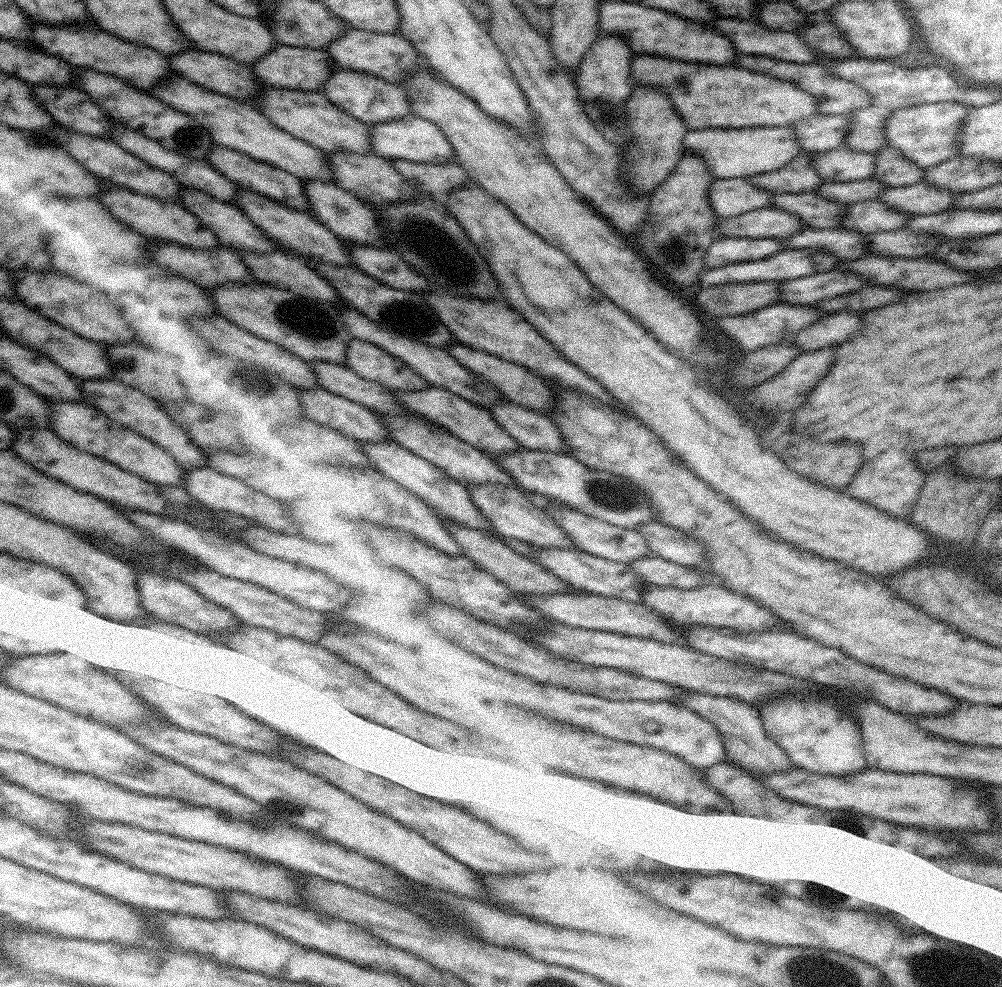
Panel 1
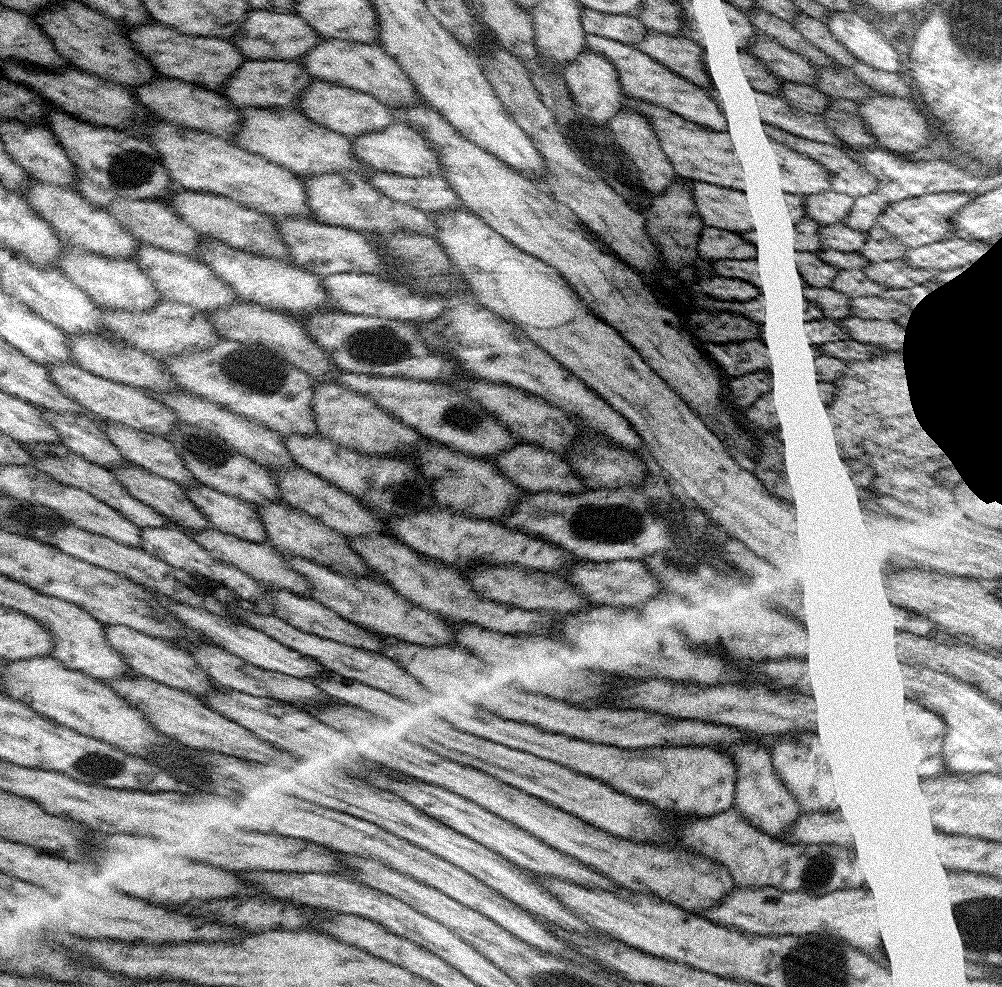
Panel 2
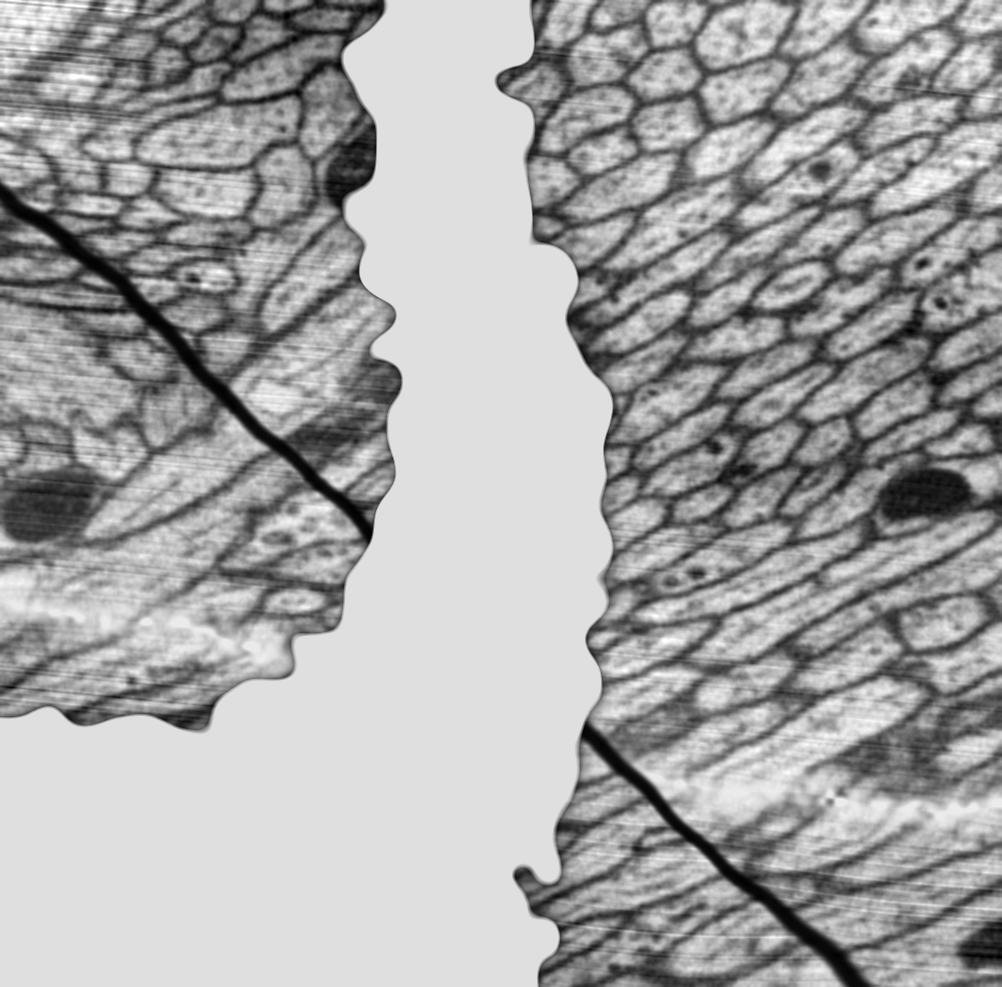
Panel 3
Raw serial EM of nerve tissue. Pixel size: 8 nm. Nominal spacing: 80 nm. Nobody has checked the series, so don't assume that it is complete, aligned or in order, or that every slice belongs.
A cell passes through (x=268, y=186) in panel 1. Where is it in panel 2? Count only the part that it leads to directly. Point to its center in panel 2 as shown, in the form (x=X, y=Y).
(x=234, y=223)

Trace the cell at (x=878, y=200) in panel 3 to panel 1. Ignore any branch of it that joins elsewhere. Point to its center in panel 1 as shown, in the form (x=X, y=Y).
(x=3, y=98)

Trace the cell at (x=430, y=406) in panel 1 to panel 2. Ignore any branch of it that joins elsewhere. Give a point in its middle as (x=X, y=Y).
(x=470, y=487)

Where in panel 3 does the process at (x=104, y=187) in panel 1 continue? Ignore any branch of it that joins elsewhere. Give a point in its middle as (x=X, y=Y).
(x=791, y=286)

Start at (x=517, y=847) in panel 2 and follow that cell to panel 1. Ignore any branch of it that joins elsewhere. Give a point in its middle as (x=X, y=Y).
(x=476, y=845)

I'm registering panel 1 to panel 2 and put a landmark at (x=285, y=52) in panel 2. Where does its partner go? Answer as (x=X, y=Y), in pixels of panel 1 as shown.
(x=326, y=45)

